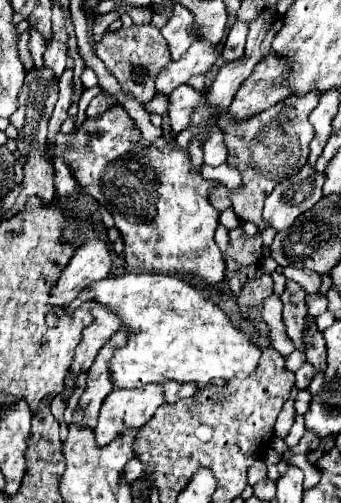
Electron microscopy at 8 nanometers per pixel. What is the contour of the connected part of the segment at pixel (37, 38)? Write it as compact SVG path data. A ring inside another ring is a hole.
M35 29L31 31L31 39L29 39L29 49L33 53L33 61L35 61L35 67L43 67L43 53L47 51L49 47L49 39L45 39L41 33L35 33Z

